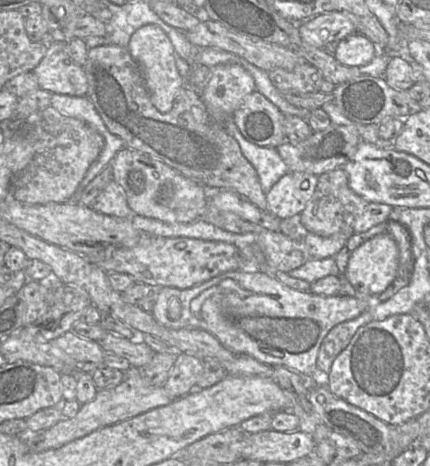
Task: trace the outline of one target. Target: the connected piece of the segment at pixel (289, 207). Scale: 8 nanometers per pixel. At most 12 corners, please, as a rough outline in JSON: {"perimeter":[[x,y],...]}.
{"perimeter":[[291,171],[265,194],[268,212],[296,219],[318,176]]}

